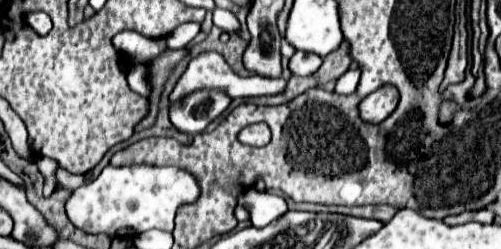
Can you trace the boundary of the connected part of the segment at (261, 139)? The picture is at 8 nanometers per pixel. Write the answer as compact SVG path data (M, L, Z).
M263 123L247 126L239 132L239 142L247 146L265 146L270 140L270 128Z

